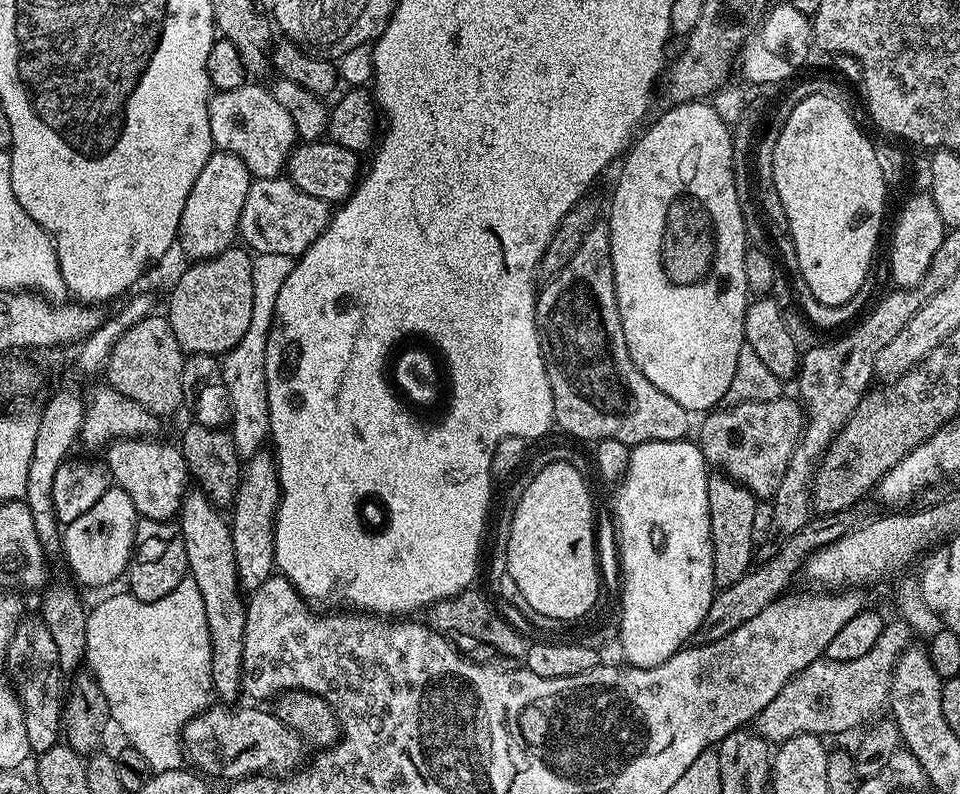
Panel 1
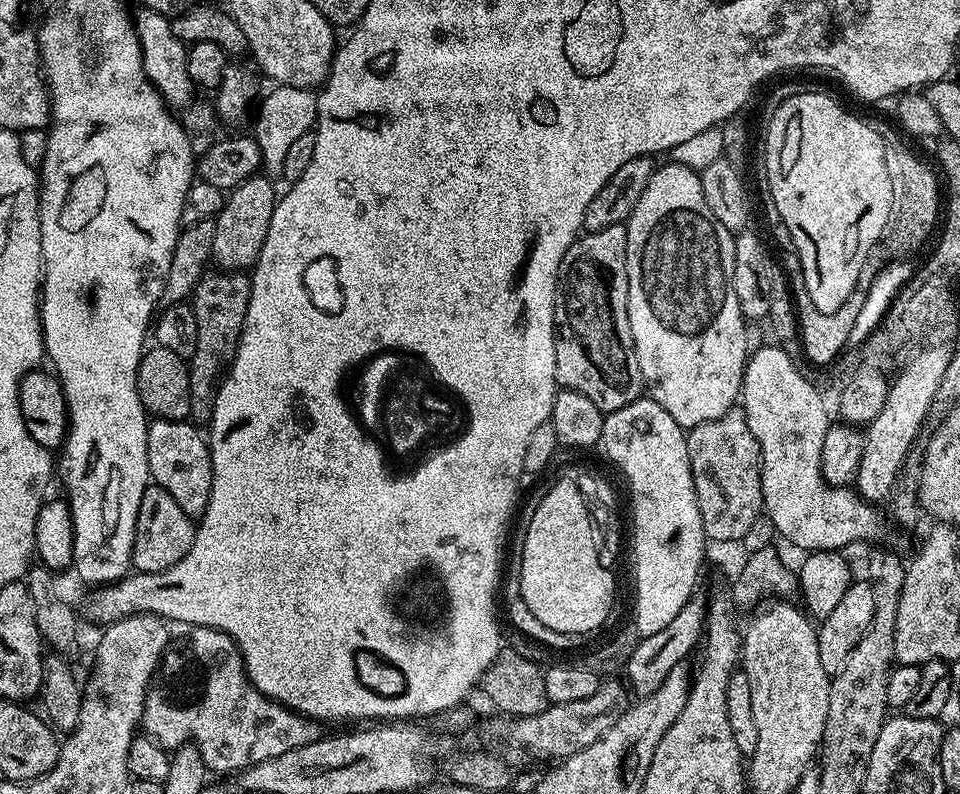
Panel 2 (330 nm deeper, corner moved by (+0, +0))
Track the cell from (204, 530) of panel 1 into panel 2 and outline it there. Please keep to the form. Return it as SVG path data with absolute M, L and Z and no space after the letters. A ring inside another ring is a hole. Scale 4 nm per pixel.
M153 419L148 425L146 450L151 483L162 485L188 516L199 518L210 502L212 450L205 433L203 436L195 426L188 420Z

